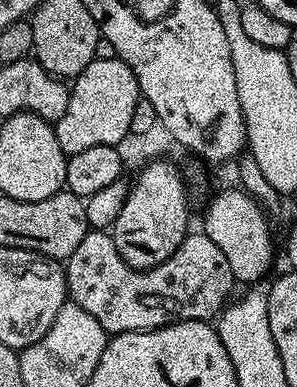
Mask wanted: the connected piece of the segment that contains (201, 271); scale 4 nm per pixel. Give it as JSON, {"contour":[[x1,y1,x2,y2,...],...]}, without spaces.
{"contour":[[102,229,90,230,84,241,80,241,76,253,72,253,72,257,64,263,69,298,76,305,80,305,80,309,92,313,92,317,100,321,107,336,160,329,167,327,169,323,177,323,180,319,213,320,222,308,227,306,231,298,230,290,236,287,236,280,232,269,228,269,224,252,205,233,194,234,187,234,186,239,176,249,176,253,168,257,168,261,149,267,147,271,138,271,132,265,128,265,124,257,120,257,114,244,113,234]]}

